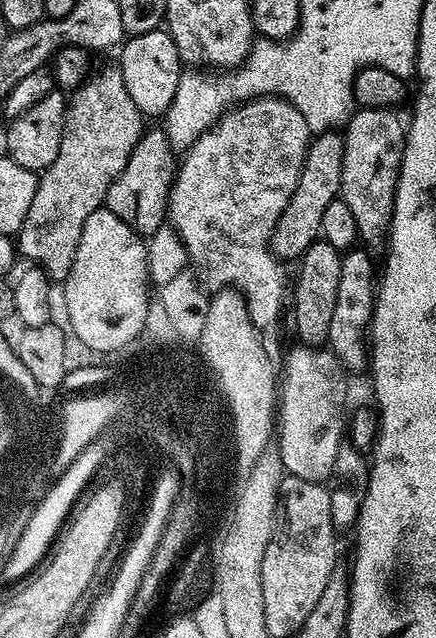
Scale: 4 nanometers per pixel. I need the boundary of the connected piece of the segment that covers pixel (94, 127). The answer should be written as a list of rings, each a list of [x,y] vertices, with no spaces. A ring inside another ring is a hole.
[[[121,66],[102,67],[97,71],[98,68],[86,82],[69,92],[64,137],[60,137],[60,153],[56,153],[56,161],[52,161],[52,165],[48,165],[48,169],[38,175],[36,197],[32,197],[28,217],[24,217],[24,225],[16,236],[17,254],[41,267],[46,272],[46,278],[51,281],[65,281],[68,277],[72,261],[76,261],[76,249],[80,245],[80,233],[84,233],[84,221],[88,221],[88,217],[92,217],[92,213],[105,204],[112,181],[124,173],[124,165],[128,165],[128,157],[132,157],[132,149],[136,149],[144,130],[142,110],[128,94]]]

